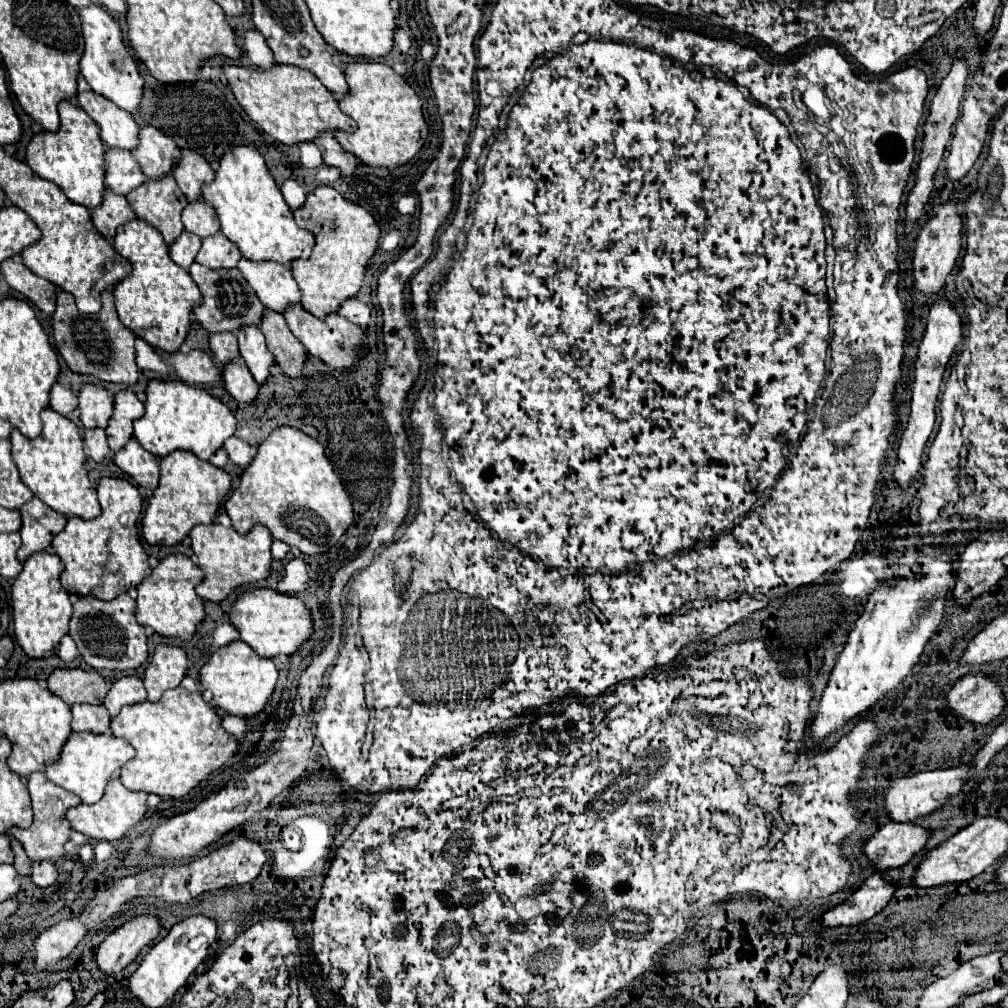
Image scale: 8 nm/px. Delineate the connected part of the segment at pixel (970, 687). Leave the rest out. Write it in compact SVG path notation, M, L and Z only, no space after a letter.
M984 675L962 677L946 695L946 707L974 725L990 723L1004 711L1004 705L1000 685Z

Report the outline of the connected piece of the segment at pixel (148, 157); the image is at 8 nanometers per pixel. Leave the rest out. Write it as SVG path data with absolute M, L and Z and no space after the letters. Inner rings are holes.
M152 125L140 127L140 147L134 149L132 155L148 179L170 175L180 161L180 149L172 137L166 137Z

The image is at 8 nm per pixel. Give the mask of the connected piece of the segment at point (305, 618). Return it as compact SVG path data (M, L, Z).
M252 589L244 593L232 607L230 613L232 625L240 631L240 639L248 643L262 657L294 655L314 633L310 609L302 599L294 595L284 595L274 589Z

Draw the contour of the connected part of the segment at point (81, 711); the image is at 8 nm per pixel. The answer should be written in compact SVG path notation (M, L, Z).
M74 705L72 707L72 729L92 731L92 733L110 733L110 715L104 705Z

